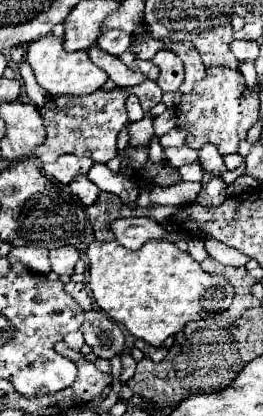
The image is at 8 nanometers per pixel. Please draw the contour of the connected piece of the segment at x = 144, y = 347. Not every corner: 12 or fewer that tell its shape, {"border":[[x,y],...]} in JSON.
{"border":[[170,337],[164,345],[152,347],[142,339],[134,341],[146,357],[154,363],[162,361],[174,343]]}

